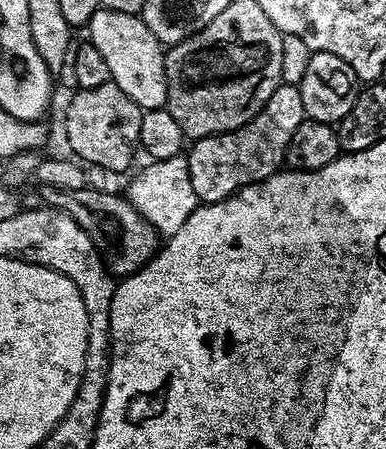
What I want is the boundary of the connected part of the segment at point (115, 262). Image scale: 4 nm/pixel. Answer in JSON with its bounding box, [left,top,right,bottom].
[39,186,162,279]

